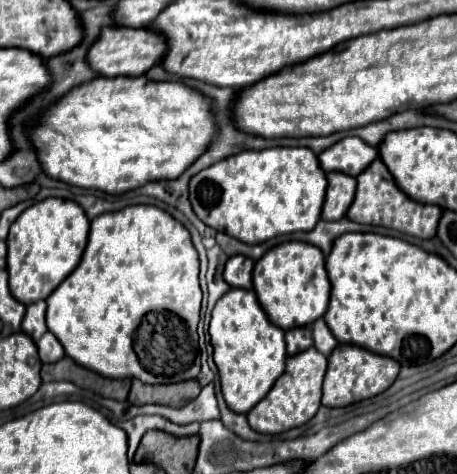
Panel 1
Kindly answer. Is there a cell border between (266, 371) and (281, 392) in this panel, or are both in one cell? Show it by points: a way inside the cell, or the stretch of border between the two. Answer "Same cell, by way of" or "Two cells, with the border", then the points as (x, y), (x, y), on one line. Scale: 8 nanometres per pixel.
Two cells, with the border (246, 414), (268, 394), (274, 383), (282, 376), (282, 373), (285, 371), (287, 356)

